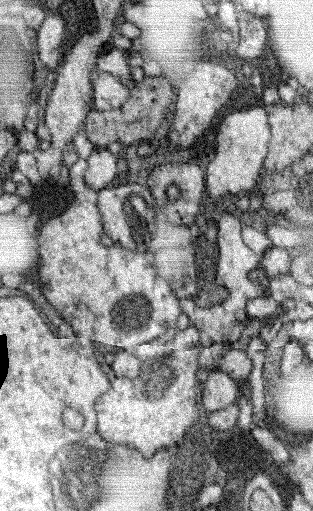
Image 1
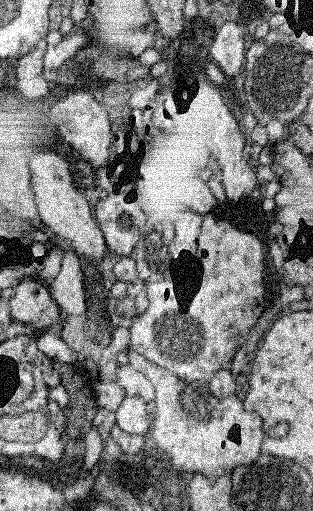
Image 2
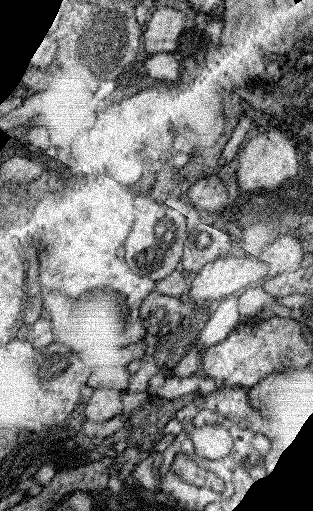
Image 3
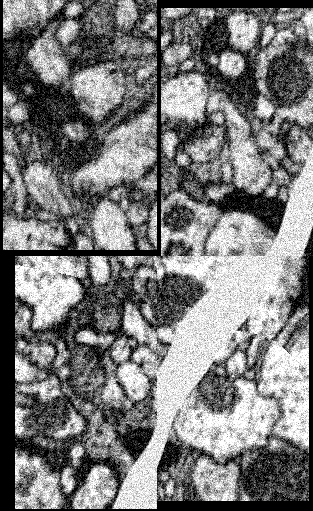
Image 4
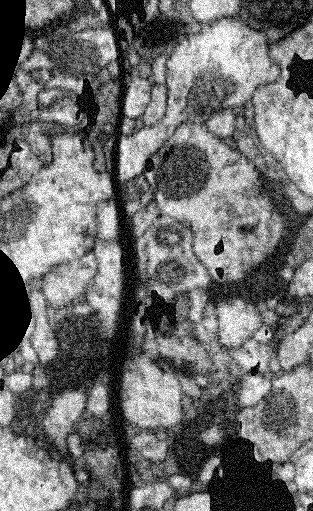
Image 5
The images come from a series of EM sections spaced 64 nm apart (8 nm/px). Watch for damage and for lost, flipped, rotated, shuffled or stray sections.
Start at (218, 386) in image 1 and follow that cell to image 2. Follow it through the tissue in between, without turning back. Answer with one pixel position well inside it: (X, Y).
(131, 417)

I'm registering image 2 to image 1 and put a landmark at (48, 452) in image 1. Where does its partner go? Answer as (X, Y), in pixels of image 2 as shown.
(310, 462)

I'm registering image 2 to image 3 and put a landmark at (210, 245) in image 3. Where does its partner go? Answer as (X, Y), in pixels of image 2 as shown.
(118, 222)

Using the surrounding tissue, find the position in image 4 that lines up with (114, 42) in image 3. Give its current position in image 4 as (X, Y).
(279, 65)

